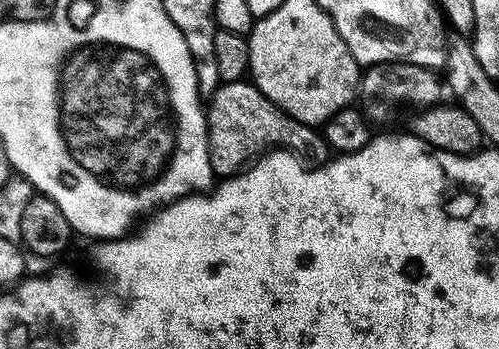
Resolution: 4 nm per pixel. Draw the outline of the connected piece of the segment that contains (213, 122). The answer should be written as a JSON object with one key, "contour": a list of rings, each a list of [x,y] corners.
{"contour":[[[249,80],[218,85],[207,102],[205,127],[209,130],[211,168],[217,176],[238,173],[246,163],[270,148],[288,148],[302,159],[310,158],[313,164],[324,164],[331,157],[329,144],[320,129],[303,124],[283,112]]]}

